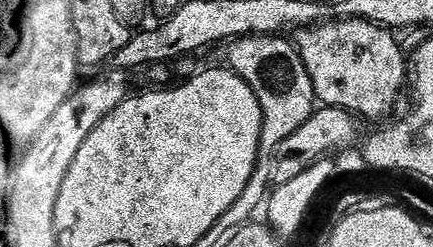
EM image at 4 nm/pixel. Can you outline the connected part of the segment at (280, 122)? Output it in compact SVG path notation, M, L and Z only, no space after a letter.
M251 35L243 37L233 44L230 51L229 70L246 80L262 103L264 124L262 137L265 146L277 148L289 135L298 129L316 110L314 82L306 68L302 56L292 53L292 43L286 37L273 35Z

